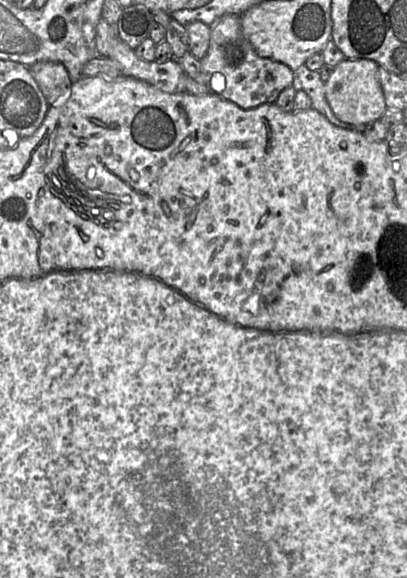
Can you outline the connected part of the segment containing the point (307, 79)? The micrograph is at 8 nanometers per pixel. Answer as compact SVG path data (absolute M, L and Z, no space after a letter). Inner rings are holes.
M305 64L301 65L295 71L295 84L308 94L311 99L311 108L323 114L332 124L355 132L364 131L364 128L345 123L335 116L326 100L325 82L322 81L318 70L310 70Z

